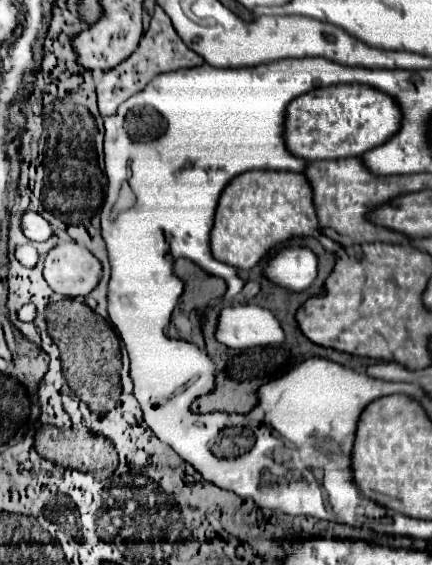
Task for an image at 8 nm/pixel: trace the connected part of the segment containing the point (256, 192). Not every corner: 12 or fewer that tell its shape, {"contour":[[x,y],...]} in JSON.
{"contour":[[247,171],[223,189],[219,261],[251,269],[319,237],[303,173]]}

